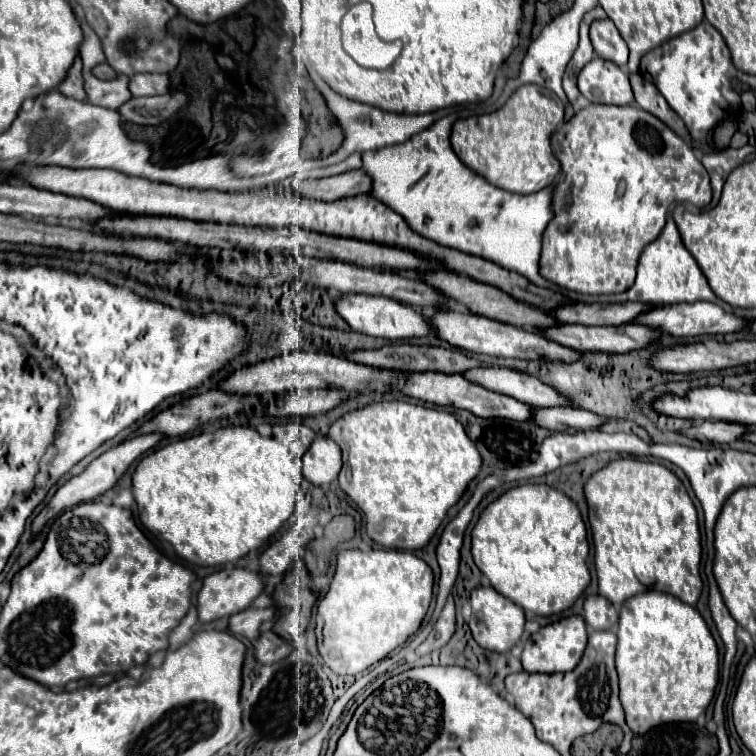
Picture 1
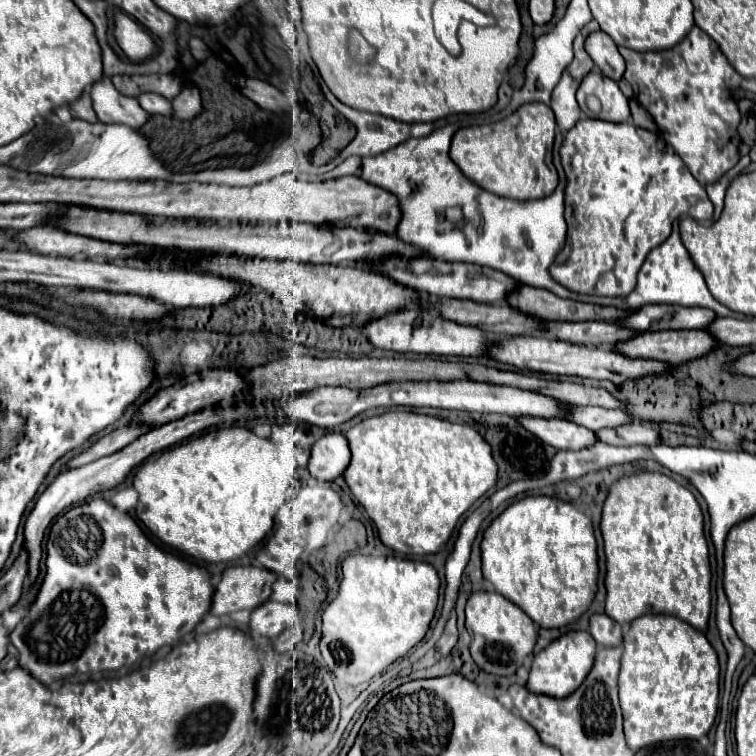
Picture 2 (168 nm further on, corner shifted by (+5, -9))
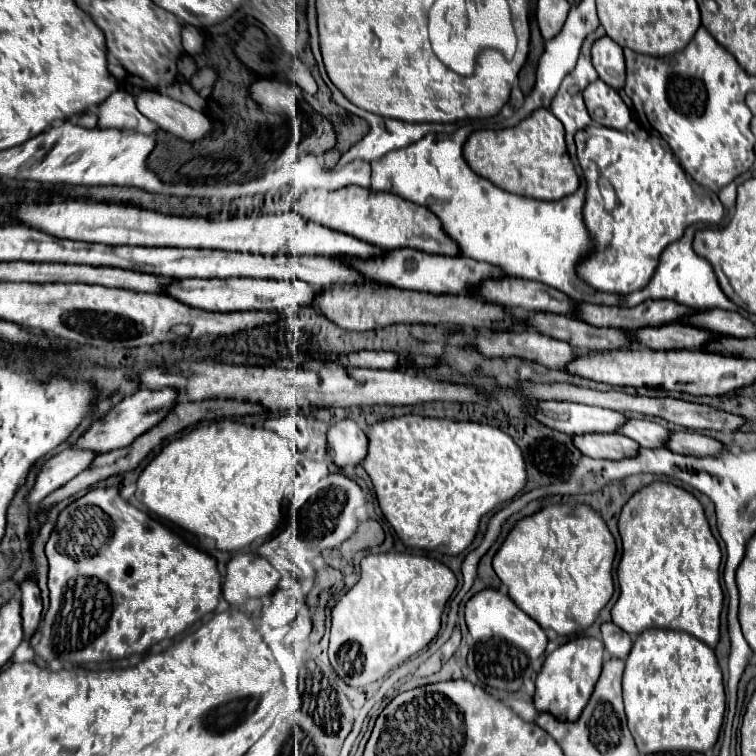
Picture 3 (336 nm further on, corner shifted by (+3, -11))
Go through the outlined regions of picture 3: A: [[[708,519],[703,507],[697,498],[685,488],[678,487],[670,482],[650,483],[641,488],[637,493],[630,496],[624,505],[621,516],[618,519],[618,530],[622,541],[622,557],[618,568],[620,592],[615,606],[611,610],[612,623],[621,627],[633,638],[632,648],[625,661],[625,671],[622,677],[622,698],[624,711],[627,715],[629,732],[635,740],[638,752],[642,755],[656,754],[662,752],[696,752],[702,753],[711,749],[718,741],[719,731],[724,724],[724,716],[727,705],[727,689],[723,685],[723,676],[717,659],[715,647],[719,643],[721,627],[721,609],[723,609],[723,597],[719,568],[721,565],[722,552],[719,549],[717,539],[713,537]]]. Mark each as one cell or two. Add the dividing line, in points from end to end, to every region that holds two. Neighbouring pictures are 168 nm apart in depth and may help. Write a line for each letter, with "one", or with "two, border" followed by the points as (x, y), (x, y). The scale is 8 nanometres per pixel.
A: two, border (633, 639), (647, 628), (669, 628), (688, 632), (702, 640), (713, 650)

